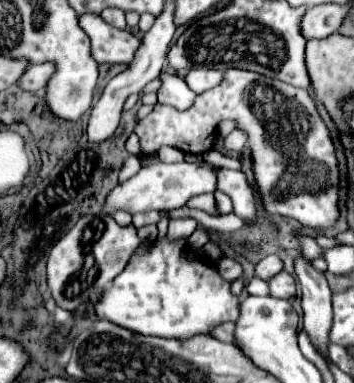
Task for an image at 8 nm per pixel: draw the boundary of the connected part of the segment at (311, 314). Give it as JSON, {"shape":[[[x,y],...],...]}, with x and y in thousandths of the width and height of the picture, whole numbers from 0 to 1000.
{"shape":[[[845,661],[833,671],[833,718],[856,760],[856,859],[873,869],[884,906],[924,922],[935,859],[935,755],[918,713],[895,708],[879,681]]]}

